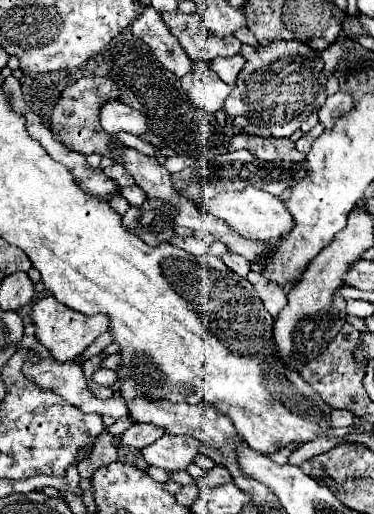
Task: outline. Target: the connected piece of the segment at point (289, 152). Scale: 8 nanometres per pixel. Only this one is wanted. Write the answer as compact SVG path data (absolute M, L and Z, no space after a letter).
M236 134L230 144L228 152L234 152L238 148L248 150L252 156L266 160L266 162L302 162L304 154L300 154L294 148L294 142L290 138L262 138L262 136L250 136L250 134Z

